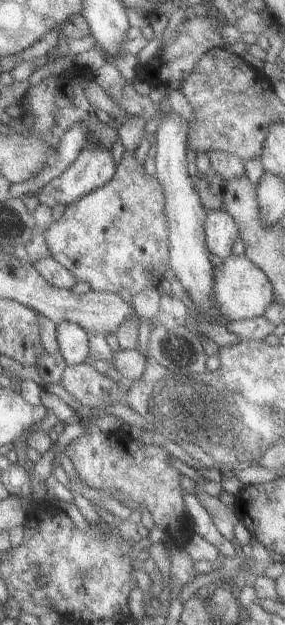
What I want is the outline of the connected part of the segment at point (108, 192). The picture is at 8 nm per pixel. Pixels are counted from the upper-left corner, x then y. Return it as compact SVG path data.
M123 153L122 157L117 163L117 167L110 181L107 181L105 185L87 193L83 197L79 197L77 201L73 201L71 205L67 205L63 209L63 215L57 219L57 221L52 221L49 225L49 229L45 231L45 245L47 245L47 251L49 251L49 256L57 261L60 265L63 265L65 269L69 269L69 273L73 277L77 277L77 282L85 281L89 284L90 289L96 291L107 291L107 293L115 294L120 288L125 288L130 290L130 294L134 295L138 293L142 288L153 287L156 288L164 277L163 273L166 269L169 270L168 264L168 251L166 248L167 234L165 231L165 215L163 215L163 195L161 195L161 189L159 189L159 183L155 180L154 175L147 175L144 171L144 167L139 165L135 160L134 153Z

